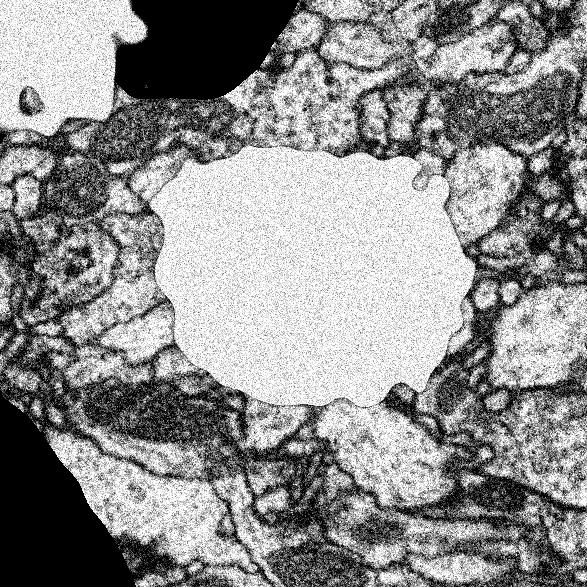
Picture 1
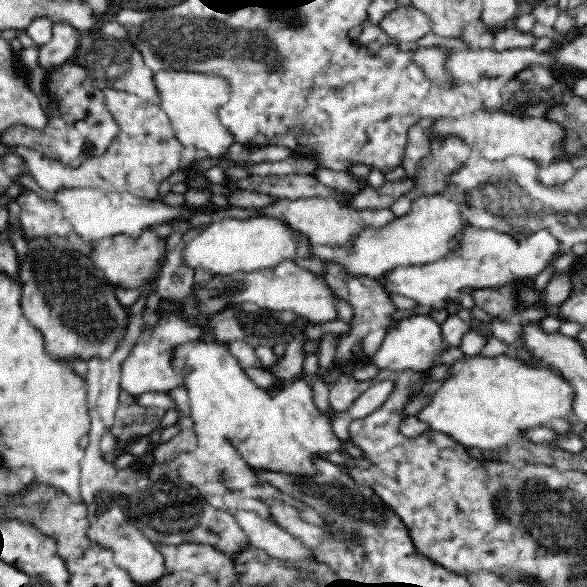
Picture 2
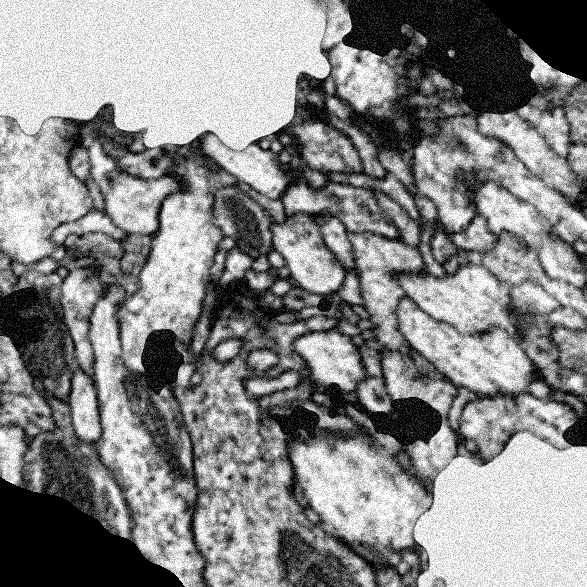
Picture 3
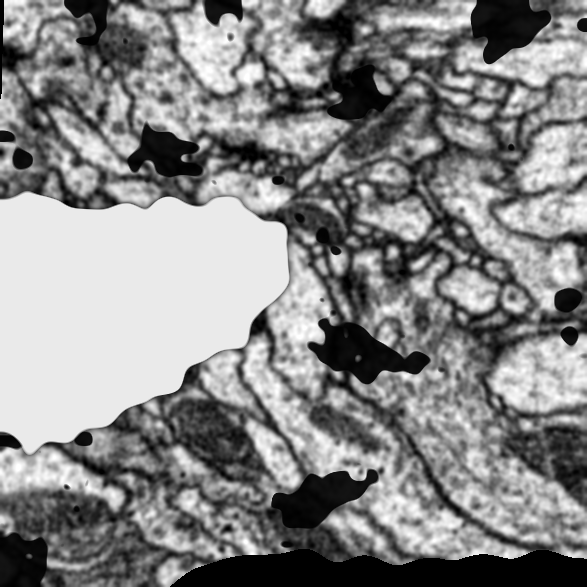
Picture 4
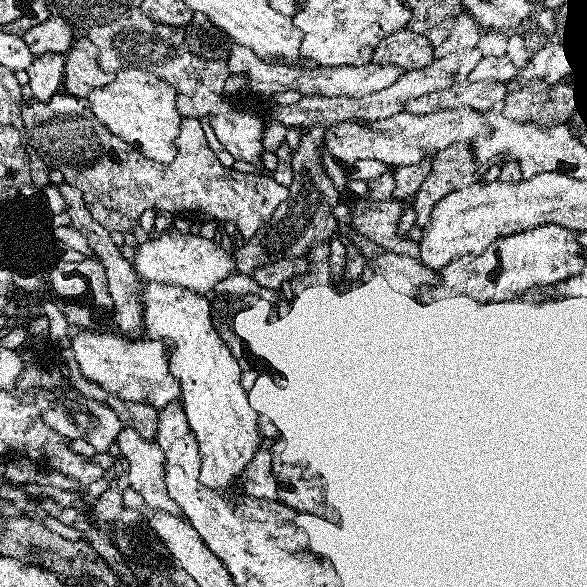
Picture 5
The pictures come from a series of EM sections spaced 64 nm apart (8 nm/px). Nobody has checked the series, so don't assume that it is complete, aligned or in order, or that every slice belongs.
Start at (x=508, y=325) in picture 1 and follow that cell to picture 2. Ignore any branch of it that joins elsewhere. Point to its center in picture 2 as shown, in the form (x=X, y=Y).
(x=491, y=398)

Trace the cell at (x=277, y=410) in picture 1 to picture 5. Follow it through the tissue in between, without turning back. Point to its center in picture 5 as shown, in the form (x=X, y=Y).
(x=139, y=371)

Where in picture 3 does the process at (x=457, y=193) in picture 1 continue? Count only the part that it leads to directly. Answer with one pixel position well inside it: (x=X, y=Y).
(x=498, y=365)

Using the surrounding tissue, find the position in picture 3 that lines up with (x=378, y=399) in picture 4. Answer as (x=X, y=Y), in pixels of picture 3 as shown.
(x=181, y=399)

